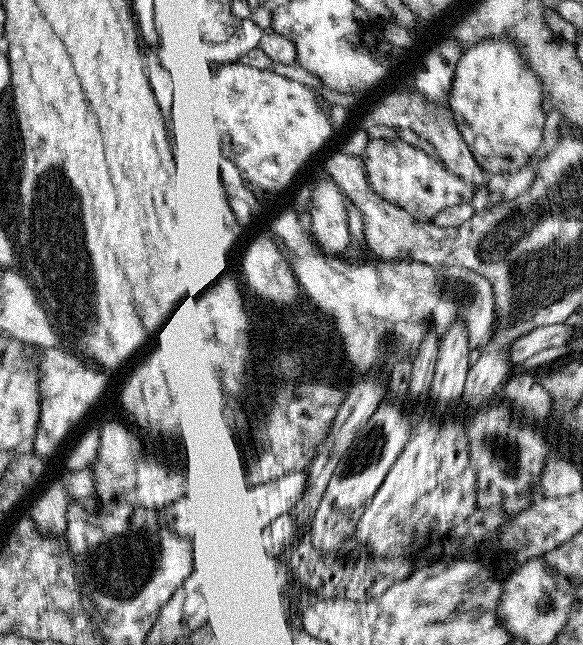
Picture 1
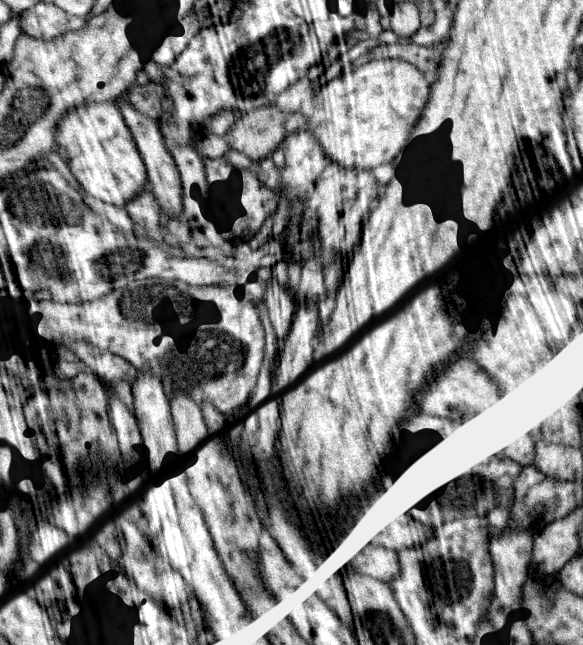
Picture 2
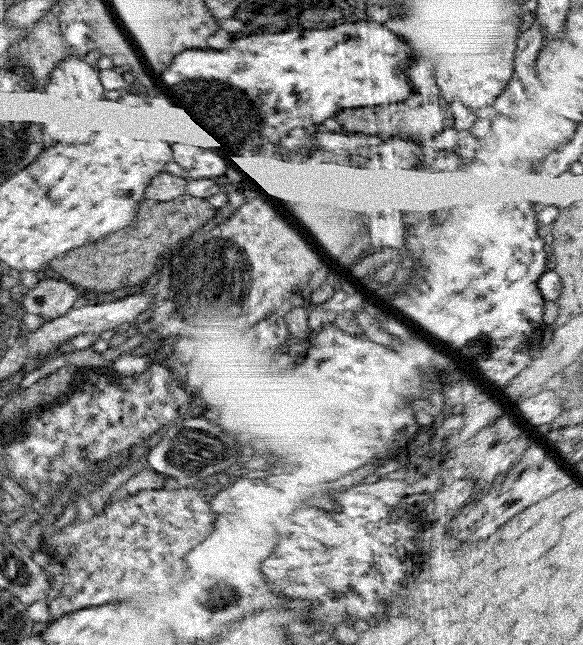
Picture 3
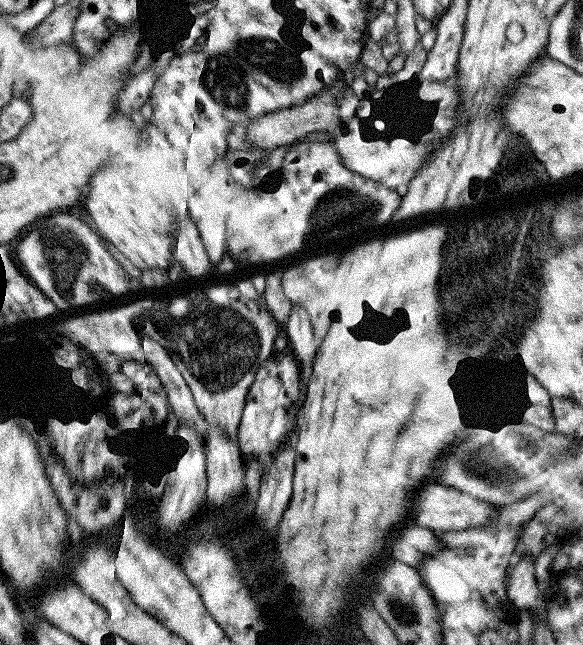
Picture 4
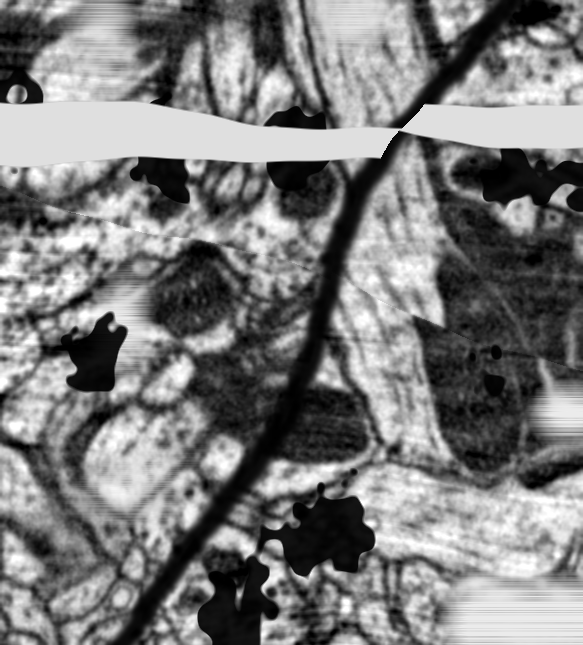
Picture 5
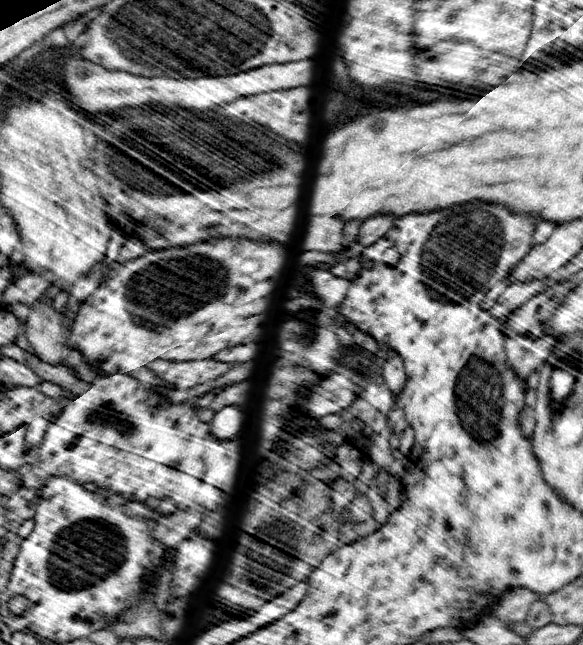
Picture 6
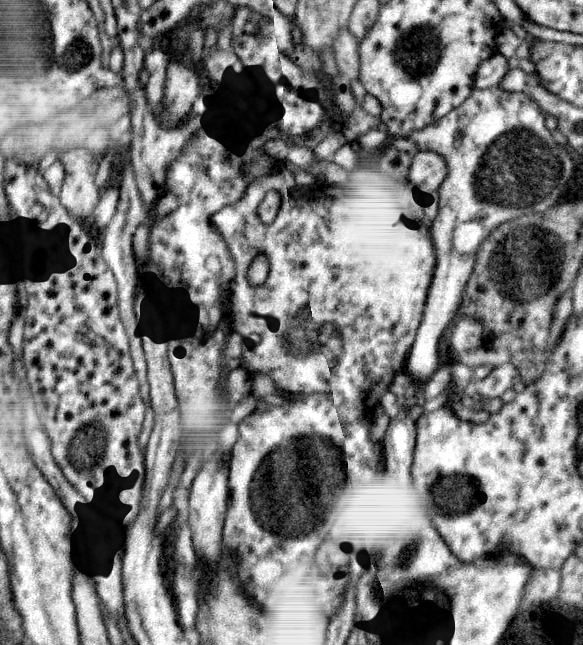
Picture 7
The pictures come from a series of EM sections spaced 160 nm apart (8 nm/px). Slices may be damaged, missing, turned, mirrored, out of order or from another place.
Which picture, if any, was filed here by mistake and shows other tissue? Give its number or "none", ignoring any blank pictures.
3

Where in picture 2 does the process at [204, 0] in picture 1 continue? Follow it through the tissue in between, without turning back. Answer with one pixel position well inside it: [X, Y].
[405, 19]

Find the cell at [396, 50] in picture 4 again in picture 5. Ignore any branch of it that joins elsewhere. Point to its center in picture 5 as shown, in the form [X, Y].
[369, 581]

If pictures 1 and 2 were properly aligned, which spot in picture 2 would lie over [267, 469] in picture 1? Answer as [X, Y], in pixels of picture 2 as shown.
[296, 453]

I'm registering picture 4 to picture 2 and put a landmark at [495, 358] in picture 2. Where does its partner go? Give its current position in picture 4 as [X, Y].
[515, 346]

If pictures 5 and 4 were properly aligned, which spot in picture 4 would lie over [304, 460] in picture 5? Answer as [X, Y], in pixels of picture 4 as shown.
[354, 184]

